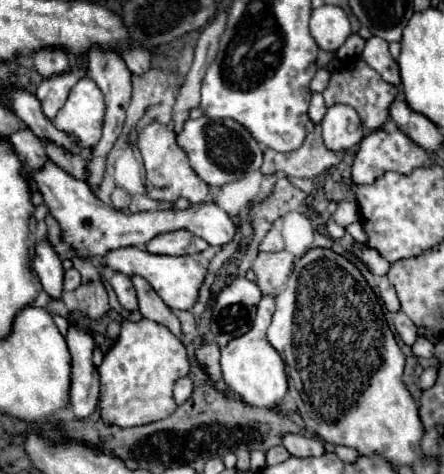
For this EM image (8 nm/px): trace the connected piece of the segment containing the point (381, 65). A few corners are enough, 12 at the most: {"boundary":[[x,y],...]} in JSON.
{"boundary":[[369,38],[361,60],[379,76],[401,84],[399,66],[383,38]]}

